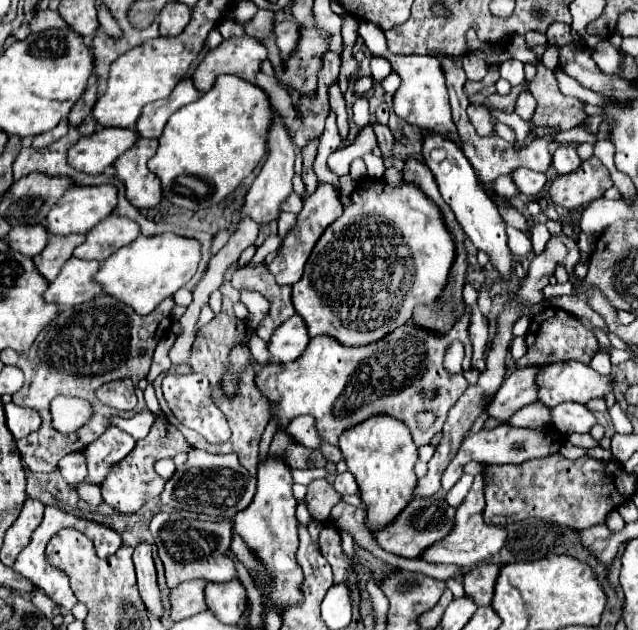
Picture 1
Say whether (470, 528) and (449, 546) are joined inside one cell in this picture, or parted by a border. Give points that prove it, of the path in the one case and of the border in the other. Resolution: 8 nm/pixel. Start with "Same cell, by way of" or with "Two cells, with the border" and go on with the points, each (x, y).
Same cell, by way of (458, 539)

